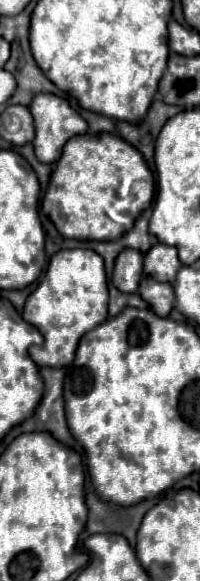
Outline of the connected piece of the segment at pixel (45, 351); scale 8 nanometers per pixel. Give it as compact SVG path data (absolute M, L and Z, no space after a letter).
M89 248L59 250L51 258L43 280L25 302L23 318L35 328L39 328L45 338L41 346L33 346L29 350L29 356L35 360L37 366L69 366L75 358L75 350L81 336L107 320L107 304L109 292L103 258Z

